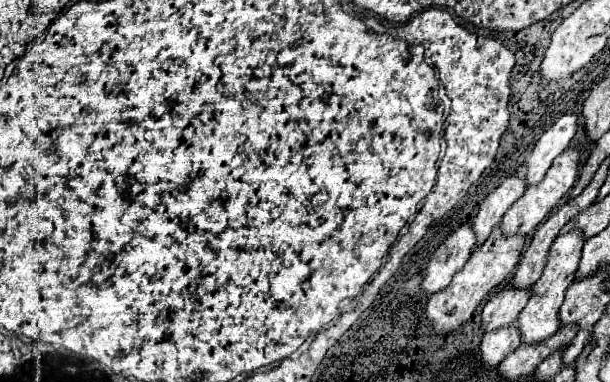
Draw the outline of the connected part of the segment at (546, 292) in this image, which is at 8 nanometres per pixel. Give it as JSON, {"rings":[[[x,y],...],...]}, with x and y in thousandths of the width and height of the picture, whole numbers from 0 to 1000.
{"rings":[[[931,607],[925,618],[915,618],[905,639],[905,649],[898,654],[898,681],[892,696],[892,712],[885,723],[882,738],[872,743],[869,754],[869,785],[862,796],[862,806],[852,817],[846,848],[852,859],[852,880],[856,895],[862,901],[885,901],[892,890],[898,890],[902,880],[908,880],[915,869],[915,806],[925,785],[925,764],[928,754],[941,738],[941,712],[948,702],[951,686],[951,654],[954,654],[957,623],[951,618],[951,607]]]}

